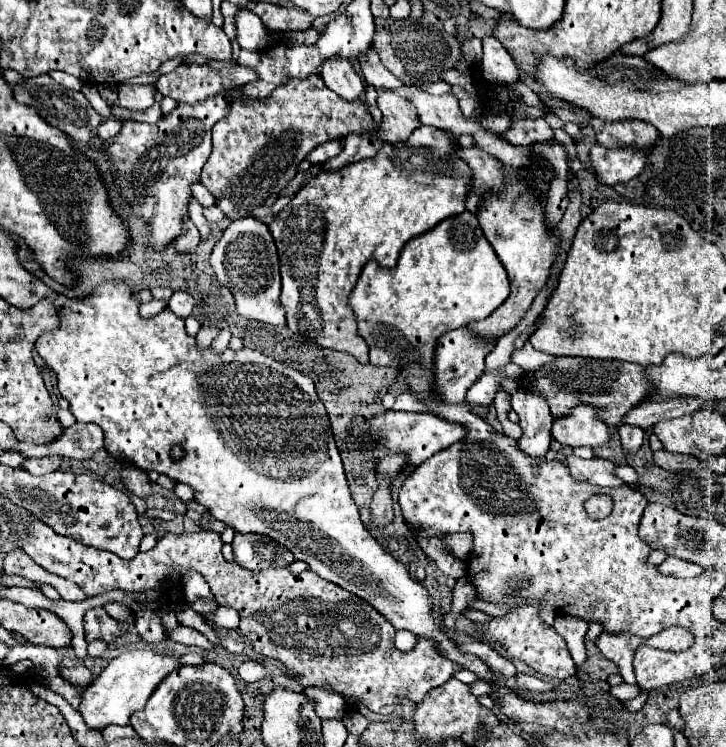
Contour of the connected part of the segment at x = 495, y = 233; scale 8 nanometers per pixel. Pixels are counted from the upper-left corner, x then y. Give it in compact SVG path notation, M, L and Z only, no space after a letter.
M505 173L505 193L503 195L485 195L485 201L479 209L479 225L491 243L493 251L497 253L499 261L503 263L509 283L511 283L511 293L509 297L485 319L469 323L467 329L485 341L495 343L499 337L509 333L527 313L531 307L531 301L537 297L537 293L547 285L549 279L549 269L553 263L553 257L557 253L555 249L555 233L549 231L543 223L543 209L527 193L527 185L519 177L513 177L511 173Z

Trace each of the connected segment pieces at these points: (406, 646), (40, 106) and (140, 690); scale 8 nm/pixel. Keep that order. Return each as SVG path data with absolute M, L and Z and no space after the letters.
M399 629L397 635L395 635L395 645L399 645L399 649L403 649L403 651L413 649L415 641L417 641L417 637L411 631L405 631L405 629Z
M39 75L39 77L23 77L21 83L13 85L13 93L15 93L15 99L23 105L29 105L29 107L35 107L37 113L53 127L61 129L63 133L67 133L71 139L75 141L91 141L95 135L97 135L97 127L99 123L103 121L103 117L99 113L95 113L95 109L89 105L87 97L81 93L81 91L71 91L71 89L65 89L61 87L59 83L49 77L49 75Z
M131 649L111 659L103 673L83 691L83 703L79 713L91 729L103 729L107 725L129 725L129 717L141 711L157 685L175 669L179 669L179 653L175 651L151 651Z

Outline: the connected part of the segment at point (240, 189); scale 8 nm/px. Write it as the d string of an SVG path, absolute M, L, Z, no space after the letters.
M321 77L291 79L291 81L287 81L287 85L281 85L279 89L275 89L275 93L273 93L267 101L249 101L247 105L233 101L233 103L229 103L229 107L231 107L231 109L229 109L229 115L227 115L225 119L221 119L221 121L213 127L213 153L211 153L211 157L207 159L207 163L205 163L203 171L201 171L201 183L213 193L213 197L217 199L217 207L219 207L227 217L255 217L255 219L261 219L263 223L271 223L271 221L273 221L273 215L269 213L269 211L271 211L271 205L277 201L281 189L289 183L289 179L295 177L297 165L299 165L299 163L305 159L305 155L307 155L311 149L315 149L317 145L327 143L327 141L333 141L333 139L335 139L335 141L341 141L341 139L345 139L347 135L377 135L379 139L383 139L383 141L387 141L387 143L405 143L405 141L409 139L409 135L419 127L419 117L415 117L415 107L409 103L409 99L399 97L399 95L393 93L393 91L381 91L381 93L379 93L379 109L383 111L383 121L381 121L381 123L375 123L375 119L373 119L371 115L367 115L367 107L365 107L361 101L349 103L349 101L339 99L331 89L327 89L327 85L323 85L323 79L321 79Z

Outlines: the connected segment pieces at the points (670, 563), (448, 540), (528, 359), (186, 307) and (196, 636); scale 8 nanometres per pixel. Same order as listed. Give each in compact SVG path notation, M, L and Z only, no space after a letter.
M667 557L661 565L659 571L663 575L673 575L673 577L681 577L681 579L689 579L689 577L697 577L701 575L705 569L701 565L695 565L691 561L683 561L679 557Z
M453 533L453 535L445 535L445 545L449 547L449 551L457 557L457 559L465 559L471 551L473 545L473 535L471 533Z
M529 341L523 345L523 349L519 349L519 351L513 353L513 361L515 361L519 367L523 367L523 369L529 367L529 369L533 369L533 371L543 369L543 367L545 367L547 363L551 363L553 359L555 359L555 357L551 357L551 355L547 355L547 353L535 351Z
M175 291L173 297L169 299L169 305L167 305L173 313L177 313L179 317L189 317L193 307L195 307L195 299L193 295L185 293L185 291Z
M179 625L175 631L167 631L167 635L171 635L173 641L183 643L183 645L197 645L197 647L203 647L203 649L211 649L213 647L213 643L209 643L199 631L191 629L191 627Z

